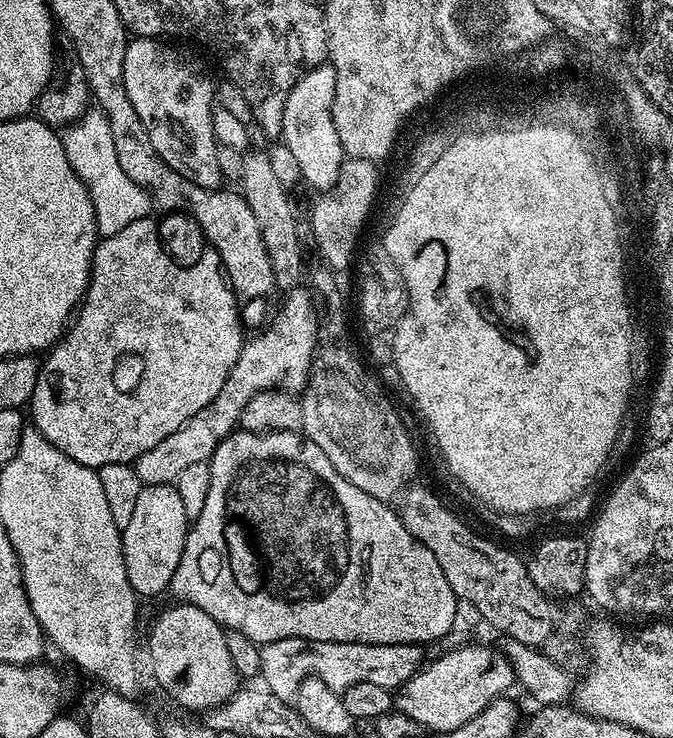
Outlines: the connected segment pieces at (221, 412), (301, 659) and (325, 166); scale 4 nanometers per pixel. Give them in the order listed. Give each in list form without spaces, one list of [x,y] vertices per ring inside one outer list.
[[[297,286],[291,289],[285,295],[288,297],[285,298],[284,305],[277,312],[275,309],[274,315],[264,327],[245,339],[244,349],[238,354],[238,362],[234,362],[234,370],[230,370],[222,390],[218,390],[218,398],[214,398],[210,406],[198,410],[198,414],[190,418],[190,422],[178,426],[178,430],[174,430],[170,438],[162,438],[162,442],[158,442],[154,450],[146,450],[146,454],[134,461],[141,485],[175,484],[178,474],[182,474],[186,466],[211,460],[216,447],[239,425],[242,410],[246,402],[254,398],[254,394],[273,390],[303,393],[308,384],[318,337],[322,332],[322,324],[320,328],[316,321],[317,301],[313,293],[305,288]]]
[[[291,636],[260,645],[259,679],[263,687],[286,702],[295,701],[302,682],[308,677],[322,678],[330,690],[342,694],[354,682],[371,682],[389,690],[401,686],[423,669],[429,649],[422,644],[367,644],[366,642],[318,642]]]
[[[297,80],[286,98],[288,112],[324,112],[324,116],[320,116],[320,120],[300,120],[300,116],[296,116],[296,120],[288,120],[288,128],[282,127],[280,131],[282,143],[294,153],[294,159],[298,162],[301,181],[317,193],[324,192],[338,182],[338,170],[346,159],[334,128],[334,120],[328,120],[328,100],[334,102],[334,94],[332,84],[301,84]]]

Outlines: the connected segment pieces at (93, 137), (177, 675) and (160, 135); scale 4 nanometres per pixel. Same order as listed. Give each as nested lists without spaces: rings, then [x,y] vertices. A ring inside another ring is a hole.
[[[89,107],[82,118],[63,129],[62,139],[64,153],[70,161],[70,168],[86,186],[90,194],[90,202],[94,206],[96,230],[101,237],[118,234],[118,230],[130,226],[130,222],[138,222],[149,215],[154,201],[147,189],[137,182],[130,182],[118,163],[118,154],[114,150],[114,134],[110,134],[110,122],[99,107]]]
[[[183,602],[173,603],[173,608],[168,608],[156,621],[152,624],[152,629],[148,632],[148,656],[152,659],[152,676],[160,683],[160,688],[173,700],[176,704],[181,704],[184,708],[200,708],[199,710],[207,710],[217,704],[223,704],[224,701],[230,699],[235,692],[241,687],[242,678],[236,673],[234,666],[234,658],[230,658],[230,649],[226,647],[228,637],[225,629],[218,622],[214,622],[214,618],[210,618],[210,614],[206,614],[202,610],[198,610],[198,606],[186,604]]]
[[[132,38],[128,41],[126,60],[122,62],[122,78],[126,88],[126,98],[130,98],[130,106],[134,106],[134,114],[142,120],[142,126],[150,134],[150,142],[154,142],[154,150],[182,178],[197,183],[208,189],[219,189],[222,184],[218,154],[220,148],[212,125],[214,109],[214,84],[208,81],[192,64],[187,64],[174,49],[160,38]]]

